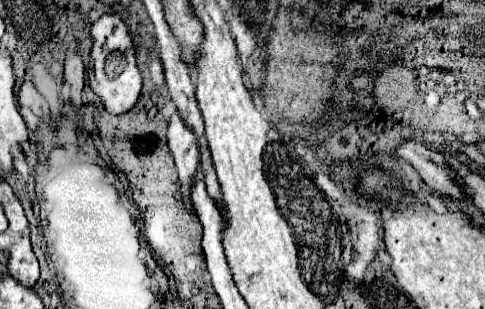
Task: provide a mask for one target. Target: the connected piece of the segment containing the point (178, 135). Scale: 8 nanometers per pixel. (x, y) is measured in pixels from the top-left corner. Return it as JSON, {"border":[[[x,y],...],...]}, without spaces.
{"border":[[[177,113],[171,117],[167,139],[169,139],[169,149],[175,157],[175,165],[177,165],[177,171],[179,171],[183,201],[193,211],[193,205],[189,203],[189,193],[191,193],[195,173],[197,173],[197,167],[199,167],[199,151],[197,151],[197,141],[195,141],[193,131],[187,129],[181,123]]]}

